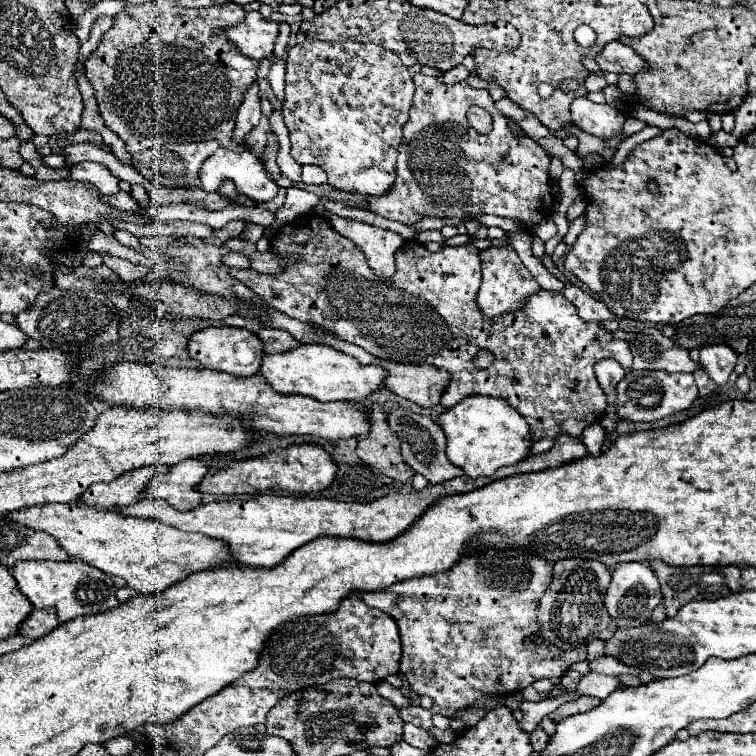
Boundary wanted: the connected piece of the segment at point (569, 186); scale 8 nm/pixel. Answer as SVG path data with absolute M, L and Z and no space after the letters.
M565 168L557 182L560 193L555 198L551 213L554 223L557 226L557 235L545 242L545 253L552 254L569 228L569 222L566 217L569 206L573 203L576 197L580 195L579 185L575 180L575 173L569 168Z

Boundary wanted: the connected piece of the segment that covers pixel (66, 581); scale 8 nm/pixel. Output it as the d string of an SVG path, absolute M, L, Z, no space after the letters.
M21 561L11 569L21 593L33 603L35 609L55 607L61 615L61 623L81 615L103 613L119 605L115 599L115 585L109 575L83 563L83 561Z

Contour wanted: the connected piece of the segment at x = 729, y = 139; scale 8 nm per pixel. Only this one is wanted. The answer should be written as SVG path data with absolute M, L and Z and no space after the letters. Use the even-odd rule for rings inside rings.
M719 131L719 133L713 133L709 139L707 139L711 145L717 145L717 147L737 147L739 139L731 133L725 133L725 131Z

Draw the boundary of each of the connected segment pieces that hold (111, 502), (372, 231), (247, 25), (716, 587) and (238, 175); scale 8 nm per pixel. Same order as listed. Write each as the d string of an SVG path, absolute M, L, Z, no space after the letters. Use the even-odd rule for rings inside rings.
M157 465L157 467L139 467L133 469L121 477L117 477L115 481L109 483L95 483L91 485L81 501L85 505L91 505L95 509L113 509L117 505L131 505L137 503L143 495L145 485L151 483L153 475L159 473L167 473L169 467L165 465Z
M327 213L333 229L349 237L365 255L369 267L381 279L389 279L395 273L395 251L405 243L405 239L395 231L385 231L367 223L351 221Z
M259 11L245 13L245 19L237 25L213 29L213 35L225 35L245 57L255 61L273 55L277 33L279 33L277 23L265 19Z
M651 561L649 563L653 571L657 573L657 579L661 583L663 591L663 601L667 607L667 615L675 615L681 607L681 601L689 599L719 599L731 593L737 593L741 589L741 569L737 565L727 565L727 567L675 567L667 565L661 561Z
M221 147L203 163L199 177L205 191L217 191L221 179L233 179L239 193L255 201L269 201L279 191L275 181L267 177L259 157L251 151L247 151L245 155L237 155L235 151L227 151Z

